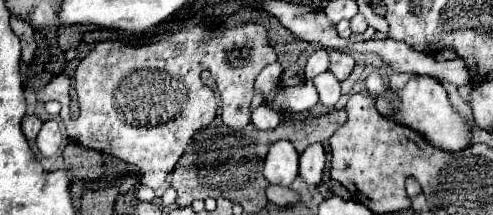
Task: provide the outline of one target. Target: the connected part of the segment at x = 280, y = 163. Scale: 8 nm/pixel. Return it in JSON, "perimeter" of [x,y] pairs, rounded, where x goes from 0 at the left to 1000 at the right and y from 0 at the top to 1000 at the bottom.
{"perimeter":[[[566,651],[550,679],[538,735],[533,809],[550,856],[590,865],[606,809],[606,716],[586,651]]]}

